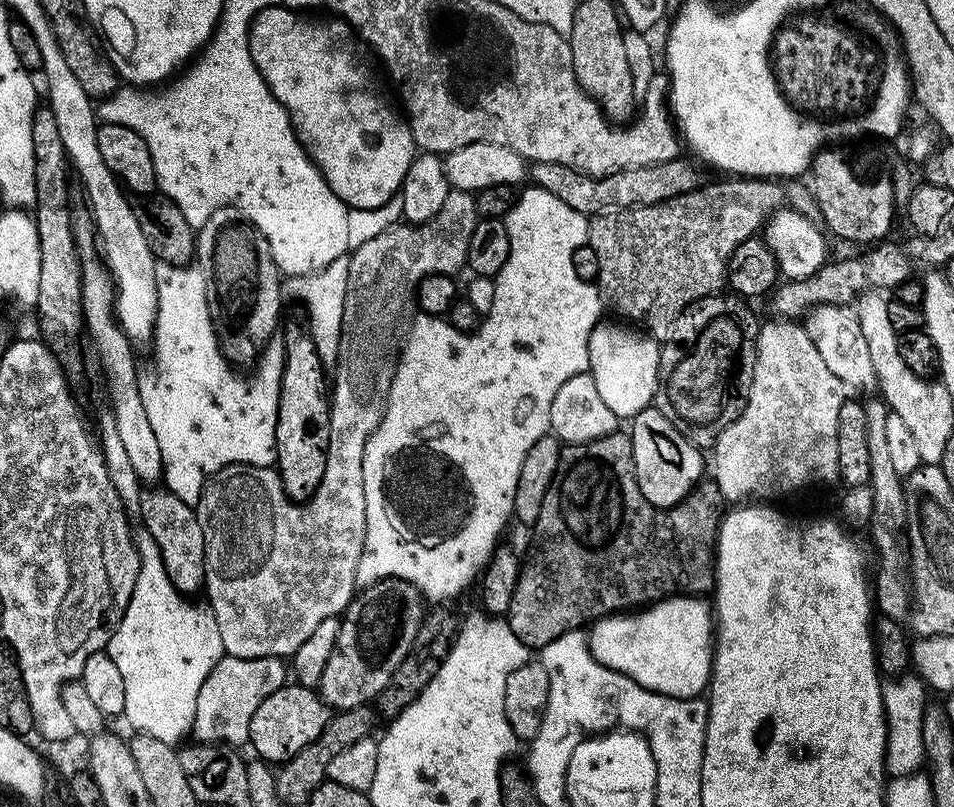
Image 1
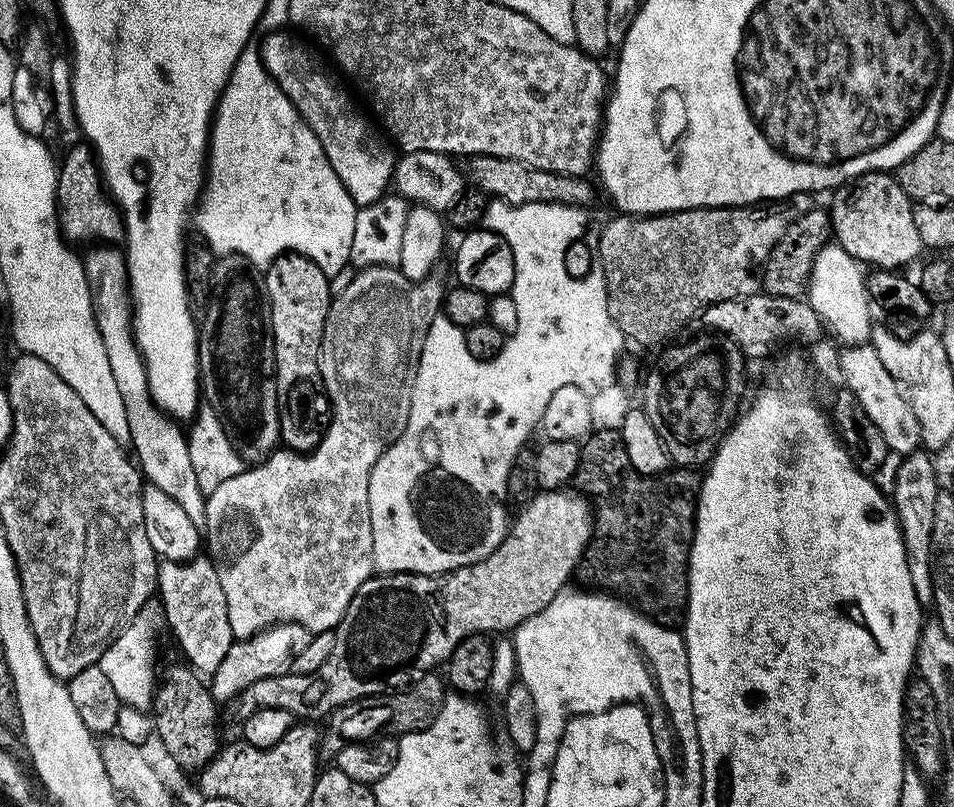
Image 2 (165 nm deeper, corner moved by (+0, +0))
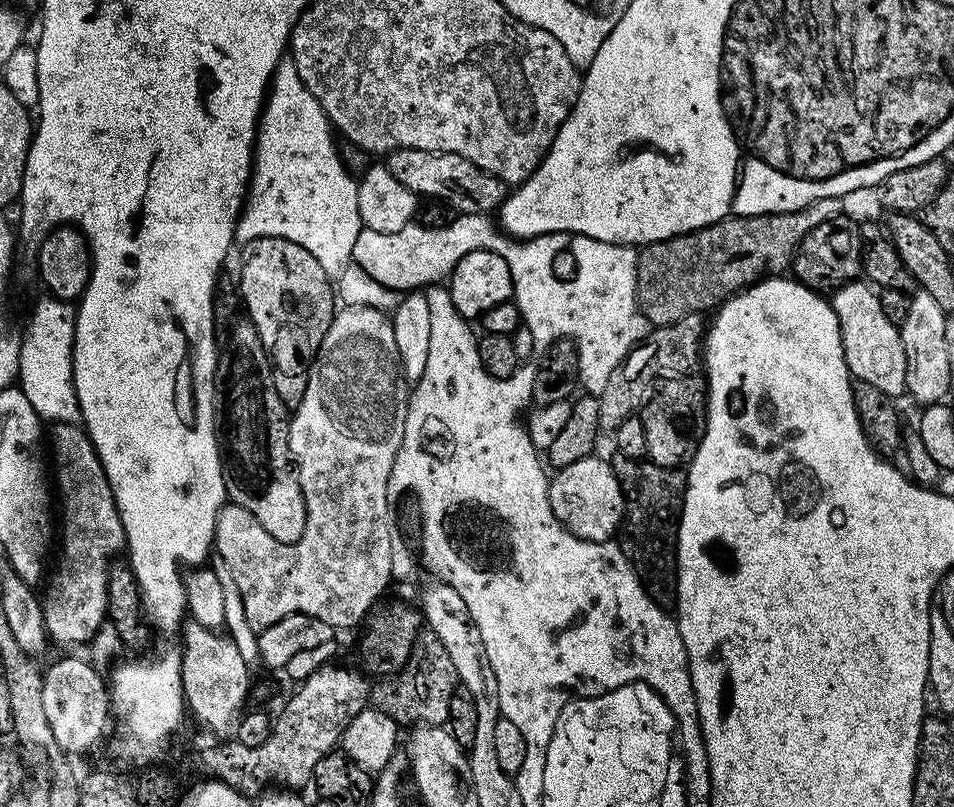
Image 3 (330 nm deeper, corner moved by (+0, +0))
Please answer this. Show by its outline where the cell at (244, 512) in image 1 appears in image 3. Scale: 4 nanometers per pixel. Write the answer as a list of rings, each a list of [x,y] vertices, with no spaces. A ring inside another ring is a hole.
[[[366,305],[341,307],[333,315],[330,330],[326,330],[326,338],[322,338],[322,346],[316,351],[315,358],[312,359],[312,365],[308,371],[306,394],[302,394],[302,402],[291,413],[288,421],[288,451],[291,463],[294,465],[294,475],[300,481],[300,489],[306,502],[306,526],[302,530],[302,538],[298,538],[298,542],[293,544],[283,544],[270,538],[270,534],[262,528],[258,518],[254,518],[254,514],[250,514],[250,510],[231,502],[225,503],[219,514],[216,515],[214,552],[226,562],[226,566],[234,578],[234,583],[238,586],[238,594],[242,596],[246,610],[246,622],[250,622],[252,628],[257,630],[269,628],[274,622],[278,622],[295,612],[301,612],[314,618],[322,618],[322,622],[326,622],[333,630],[352,628],[356,623],[359,625],[377,607],[378,601],[376,599],[387,590],[388,583],[393,583],[394,580],[392,575],[394,541],[392,541],[392,516],[388,513],[388,500],[390,501],[388,483],[390,482],[390,470],[394,470],[394,458],[398,454],[398,446],[402,446],[402,434],[406,430],[409,395],[410,388],[404,379],[404,371],[400,368],[398,346],[394,342],[391,319],[383,311],[377,308],[368,308]]]

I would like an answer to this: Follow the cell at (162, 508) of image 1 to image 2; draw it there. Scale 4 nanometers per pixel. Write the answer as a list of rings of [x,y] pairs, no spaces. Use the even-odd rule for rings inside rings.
[[[197,554],[193,560],[183,562],[165,560],[156,569],[156,586],[163,619],[164,616],[168,619],[168,628],[184,651],[183,659],[200,674],[211,674],[218,670],[222,658],[226,658],[226,650],[230,650],[234,643],[234,637],[230,630],[230,618],[226,618],[226,597],[222,595],[222,582],[218,582],[218,570],[214,570],[211,559],[207,555]]]

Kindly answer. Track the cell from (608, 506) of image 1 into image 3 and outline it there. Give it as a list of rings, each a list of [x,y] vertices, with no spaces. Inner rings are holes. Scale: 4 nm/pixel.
[[[619,454],[613,457],[610,463],[624,495],[624,518],[618,532],[624,554],[637,569],[641,568],[639,571],[644,575],[643,591],[647,592],[650,599],[661,608],[671,609],[676,602],[676,530],[680,527],[680,509],[684,507],[684,490],[688,487],[685,469],[663,468],[647,458],[635,460]]]

